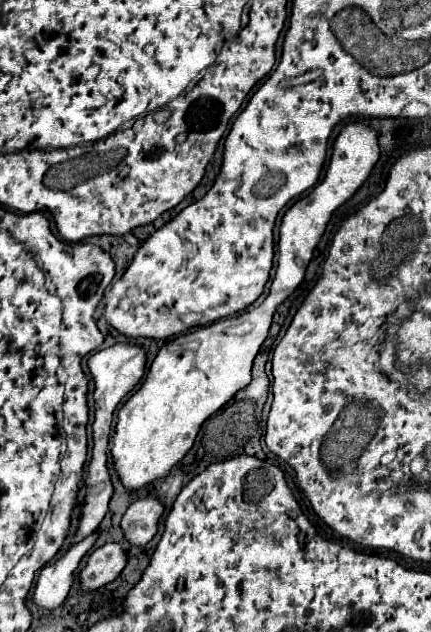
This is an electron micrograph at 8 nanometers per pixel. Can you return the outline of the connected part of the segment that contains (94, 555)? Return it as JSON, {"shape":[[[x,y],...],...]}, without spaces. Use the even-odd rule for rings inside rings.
{"shape":[[[105,544],[91,552],[85,568],[79,572],[81,592],[95,592],[113,582],[125,568],[127,558],[119,544]]]}

